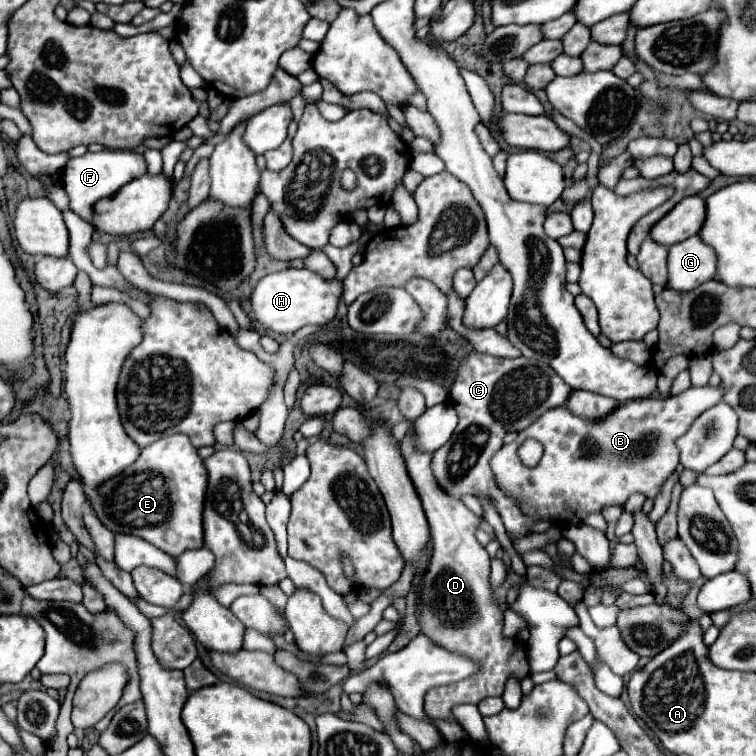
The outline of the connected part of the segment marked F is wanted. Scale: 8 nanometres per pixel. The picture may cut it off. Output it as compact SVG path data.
M103 150L103 152L87 152L79 158L71 158L65 166L63 188L69 196L70 209L82 219L92 223L93 205L102 198L115 194L115 186L125 186L127 182L147 172L147 162L137 150Z

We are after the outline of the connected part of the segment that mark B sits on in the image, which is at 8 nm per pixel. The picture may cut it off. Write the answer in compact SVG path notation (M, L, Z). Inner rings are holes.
M691 386L665 400L643 398L641 402L621 402L607 418L595 422L569 412L565 406L557 406L523 428L511 444L503 444L491 458L495 482L517 502L525 516L551 522L557 528L581 524L589 514L601 512L605 506L623 506L635 492L655 498L663 482L679 466L675 440L689 430L699 414L719 404L721 394L721 388ZM527 438L539 440L545 448L543 458L533 468L523 466L517 456L517 448Z

